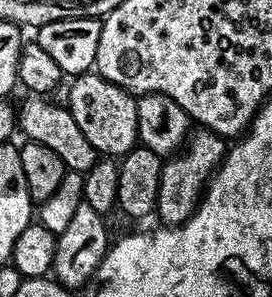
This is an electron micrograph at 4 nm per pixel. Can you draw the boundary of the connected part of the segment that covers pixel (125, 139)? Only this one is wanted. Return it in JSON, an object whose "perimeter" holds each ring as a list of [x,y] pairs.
{"perimeter":[[[95,71],[78,74],[71,89],[70,103],[72,119],[82,129],[83,135],[95,147],[100,156],[119,159],[136,148],[138,144],[137,100],[119,88],[117,84],[103,79]]]}

